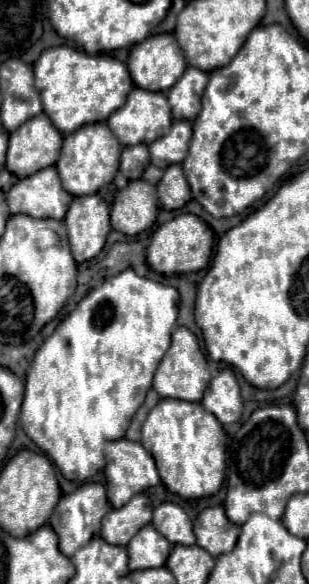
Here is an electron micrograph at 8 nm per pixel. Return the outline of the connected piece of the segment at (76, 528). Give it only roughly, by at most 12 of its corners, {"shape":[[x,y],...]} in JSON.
{"shape":[[103,484],[65,494],[51,516],[59,550],[73,556],[109,510]]}

